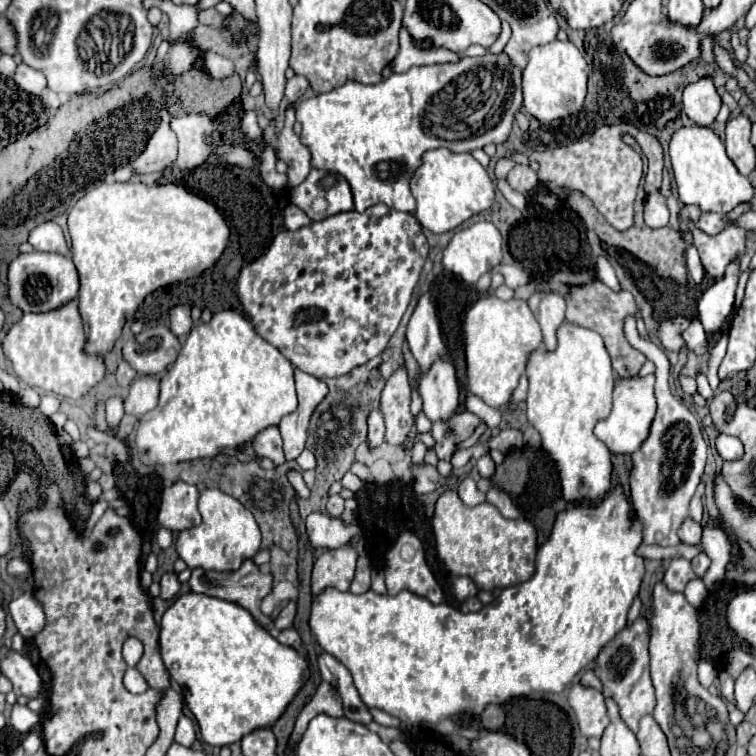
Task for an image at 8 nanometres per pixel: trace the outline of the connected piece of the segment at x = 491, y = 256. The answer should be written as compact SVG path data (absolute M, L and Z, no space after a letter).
M478 221L472 227L454 233L454 237L450 239L442 253L442 265L446 271L462 277L468 285L474 285L480 279L480 275L484 275L488 269L496 267L502 261L500 245L502 245L500 231L490 221Z

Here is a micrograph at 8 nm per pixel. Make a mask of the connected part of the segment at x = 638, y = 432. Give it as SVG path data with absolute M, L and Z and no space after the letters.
M654 375L618 379L614 387L614 407L608 419L596 425L596 437L608 445L612 453L630 455L642 447L648 439L652 419L656 415L656 397L654 397Z

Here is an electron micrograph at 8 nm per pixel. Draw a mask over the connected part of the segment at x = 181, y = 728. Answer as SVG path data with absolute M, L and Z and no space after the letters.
M186 715L180 717L178 721L178 727L176 727L176 735L174 735L174 741L184 745L184 747L190 747L196 739L196 727L194 727L194 721L188 719Z

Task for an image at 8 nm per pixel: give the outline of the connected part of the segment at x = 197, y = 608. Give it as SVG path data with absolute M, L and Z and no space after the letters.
M186 593L174 599L162 617L158 641L162 661L172 681L182 687L184 701L198 721L202 741L212 747L228 747L256 729L272 727L310 677L308 663L296 649L278 643L260 623L256 623L250 611L202 593Z

